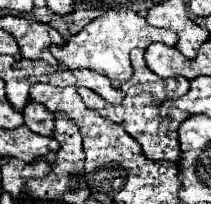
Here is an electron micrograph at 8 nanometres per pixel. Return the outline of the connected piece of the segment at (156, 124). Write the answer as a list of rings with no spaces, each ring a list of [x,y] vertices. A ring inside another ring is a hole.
[[[135,48],[131,52],[131,58],[133,58],[133,76],[131,80],[127,82],[125,88],[125,98],[119,106],[113,106],[109,102],[105,102],[103,98],[99,98],[97,92],[93,90],[85,90],[85,88],[77,88],[77,92],[81,94],[83,102],[97,110],[101,116],[121,124],[125,128],[127,134],[131,134],[143,148],[145,156],[149,160],[171,160],[171,162],[177,162],[179,158],[179,140],[177,140],[177,126],[181,124],[177,118],[161,118],[159,114],[159,104],[163,100],[169,100],[169,98],[179,98],[183,94],[187,94],[189,90],[189,80],[187,78],[181,78],[181,76],[173,76],[173,78],[161,78],[157,74],[153,74],[147,64],[145,64],[145,58],[143,58],[143,50]],[[135,78],[145,78],[145,80],[135,80]]]

